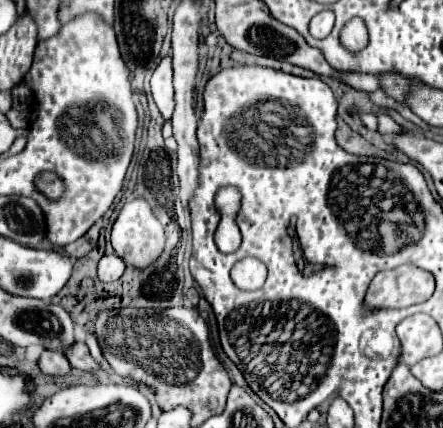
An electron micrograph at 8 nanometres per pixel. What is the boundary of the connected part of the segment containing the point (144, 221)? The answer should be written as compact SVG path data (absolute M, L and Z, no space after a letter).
M133 199L127 201L117 217L117 221L113 223L113 231L111 231L111 245L115 249L115 253L127 263L133 265L137 269L147 269L149 265L153 265L163 249L165 249L165 233L163 233L163 225L157 221L157 217L153 215L149 203L145 199Z

